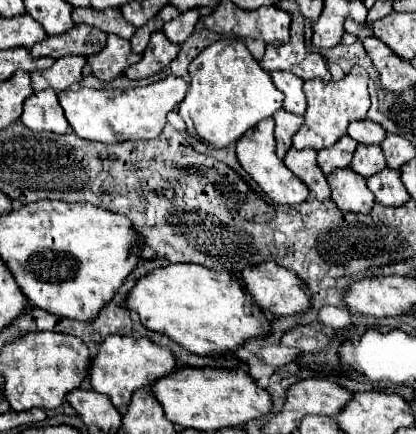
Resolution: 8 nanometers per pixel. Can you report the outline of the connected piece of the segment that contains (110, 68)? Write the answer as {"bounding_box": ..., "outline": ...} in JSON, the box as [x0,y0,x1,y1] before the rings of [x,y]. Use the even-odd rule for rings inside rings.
{"bounding_box":[87,34,141,80],"outline":[[[115,34],[107,38],[107,48],[103,48],[97,56],[91,56],[87,64],[93,70],[93,76],[99,80],[115,80],[129,68],[131,64],[137,64],[141,60],[141,54],[135,54],[131,50],[129,40],[123,40]]]}

